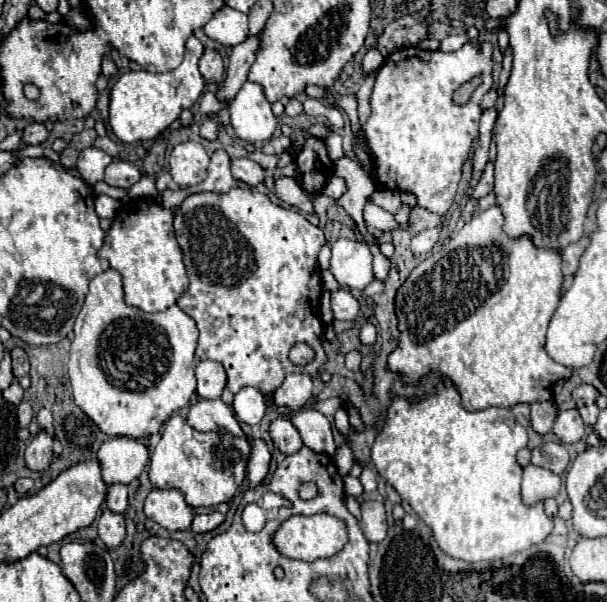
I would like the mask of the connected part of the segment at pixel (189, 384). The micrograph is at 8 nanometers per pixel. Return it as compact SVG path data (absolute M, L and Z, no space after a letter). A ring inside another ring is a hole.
M109 268L89 282L89 294L75 322L75 338L69 350L69 380L77 406L97 424L107 436L129 436L145 438L157 434L163 422L177 410L189 404L195 392L195 348L199 330L193 318L189 318L177 304L169 310L147 314L139 308L125 304L123 282L117 270Z

